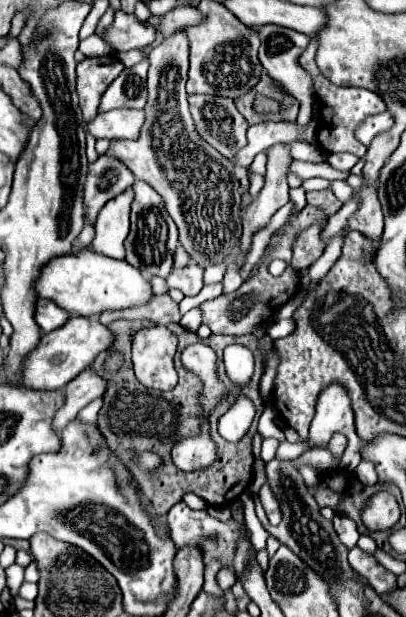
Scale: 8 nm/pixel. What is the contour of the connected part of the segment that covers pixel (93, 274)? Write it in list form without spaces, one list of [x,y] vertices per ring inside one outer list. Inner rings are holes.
[[[80,251],[76,255],[70,253],[52,259],[42,269],[36,281],[36,291],[40,297],[56,301],[62,309],[84,317],[148,305],[154,295],[150,281],[142,275],[140,269],[128,265],[122,259],[104,257],[94,251]]]

